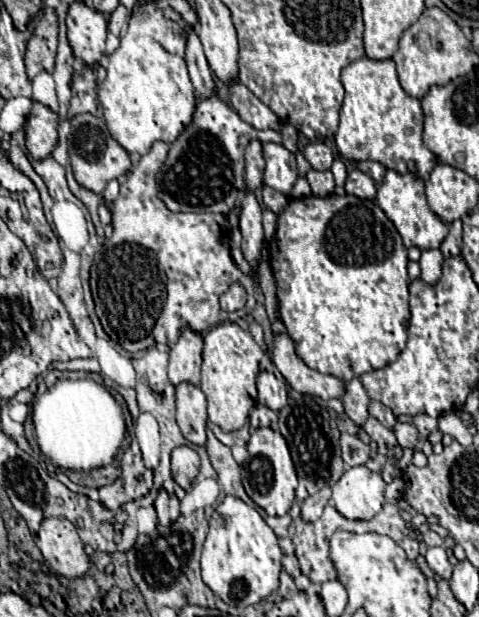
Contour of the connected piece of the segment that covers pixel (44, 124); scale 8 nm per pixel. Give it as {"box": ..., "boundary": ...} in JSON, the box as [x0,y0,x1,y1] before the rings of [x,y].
{"box":[25,100,57,160],"boundary":[[[33,100],[25,126],[25,144],[33,158],[39,160],[51,154],[53,146],[57,144],[57,124],[57,114],[51,108],[45,108],[45,104]]]}

